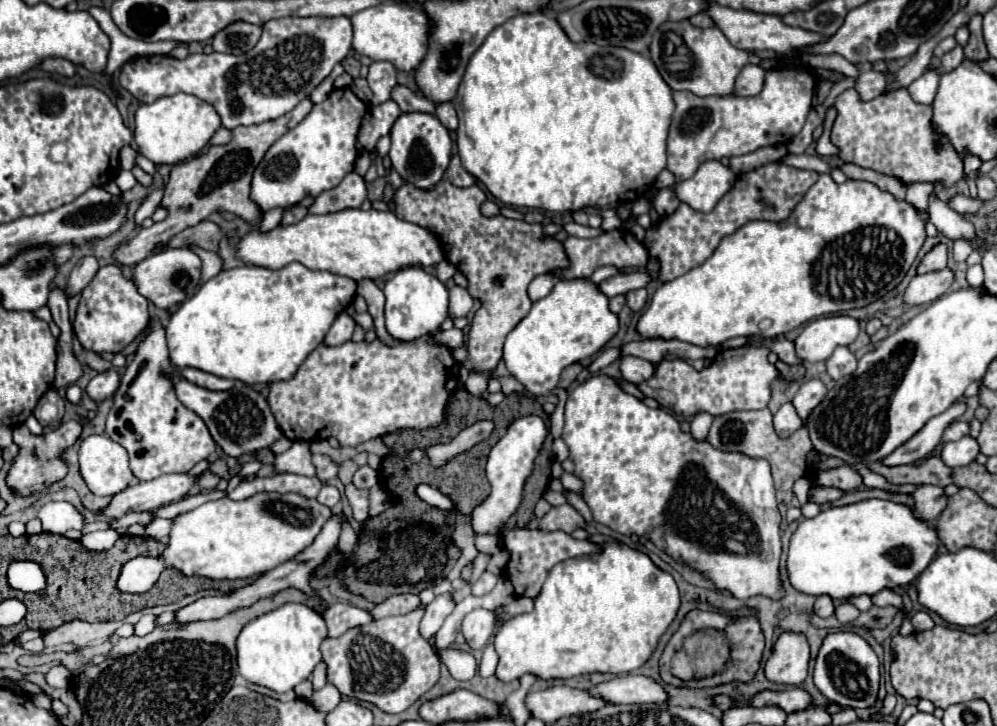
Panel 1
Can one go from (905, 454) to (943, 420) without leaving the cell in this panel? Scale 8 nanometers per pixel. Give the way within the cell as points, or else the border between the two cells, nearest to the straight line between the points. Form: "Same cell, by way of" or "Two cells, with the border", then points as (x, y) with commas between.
Same cell, by way of (917, 455)

